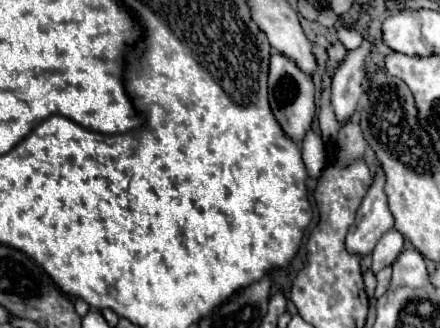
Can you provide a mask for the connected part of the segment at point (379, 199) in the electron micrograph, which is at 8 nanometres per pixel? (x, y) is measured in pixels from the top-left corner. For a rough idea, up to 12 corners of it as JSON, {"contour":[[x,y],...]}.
{"contour":[[378,169],[346,235],[346,251],[370,255],[394,217]]}

